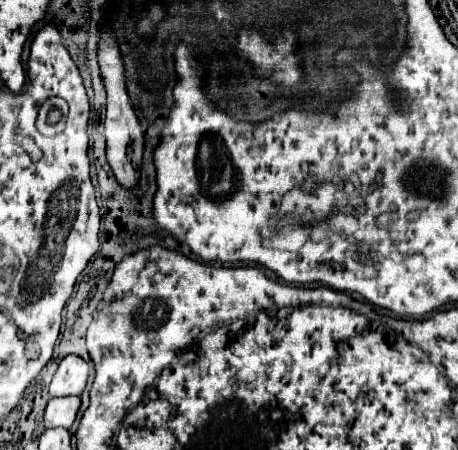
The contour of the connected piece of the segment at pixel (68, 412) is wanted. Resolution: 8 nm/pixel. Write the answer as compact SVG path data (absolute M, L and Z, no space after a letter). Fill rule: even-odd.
M56 397L56 399L48 399L46 413L44 413L44 425L48 429L52 429L52 427L70 429L70 425L76 419L78 409L80 409L80 397Z

